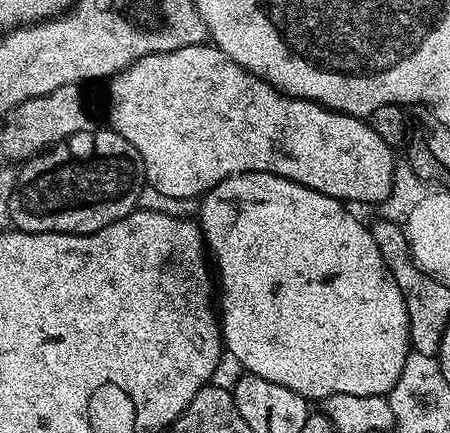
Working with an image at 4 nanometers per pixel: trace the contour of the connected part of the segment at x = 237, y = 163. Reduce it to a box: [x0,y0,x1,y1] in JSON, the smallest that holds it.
[108,44,395,204]

